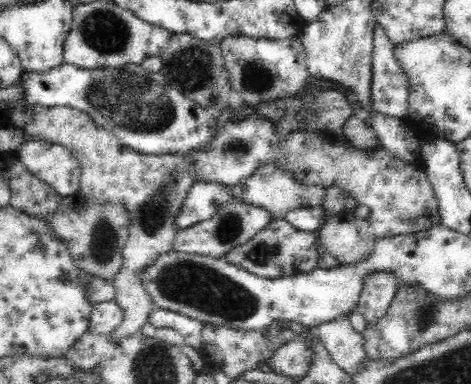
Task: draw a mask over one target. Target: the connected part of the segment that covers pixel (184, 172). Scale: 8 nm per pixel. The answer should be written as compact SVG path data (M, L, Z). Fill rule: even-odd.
M69 106L45 107L32 115L32 120L22 128L25 135L33 139L45 139L51 143L61 144L66 147L80 163L82 176L78 193L93 204L121 203L129 216L129 235L122 249L122 268L114 277L113 302L123 310L123 319L108 336L109 342L121 342L123 338L139 333L149 311L154 307L152 295L147 293L146 287L141 283L140 273L166 251L172 249L174 237L179 229L176 228L176 217L185 201L194 181L194 161L189 154L161 154L145 155L137 153L133 148L121 143L110 131L96 125L84 112Z

